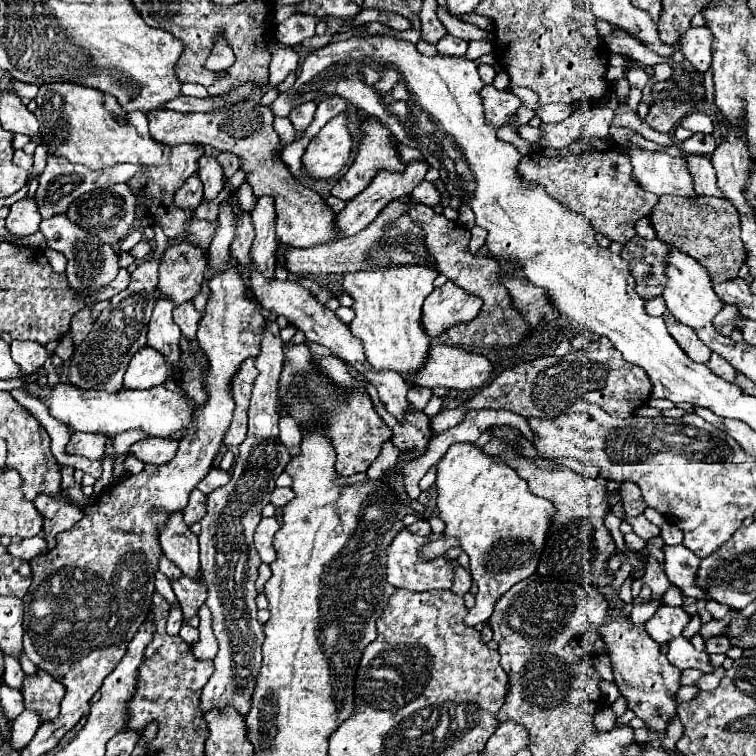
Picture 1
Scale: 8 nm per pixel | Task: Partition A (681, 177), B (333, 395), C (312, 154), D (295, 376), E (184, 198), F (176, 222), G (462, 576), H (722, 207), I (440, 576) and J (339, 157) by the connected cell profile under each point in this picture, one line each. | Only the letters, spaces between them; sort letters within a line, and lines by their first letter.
A
B D
C J
E
F
G
H
I

